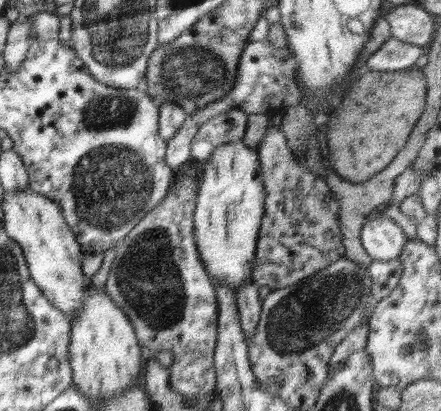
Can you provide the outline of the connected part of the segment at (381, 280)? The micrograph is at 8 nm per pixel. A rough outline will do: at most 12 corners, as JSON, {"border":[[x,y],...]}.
{"border":[[399,257],[372,261],[372,298],[389,296],[403,274]]}

